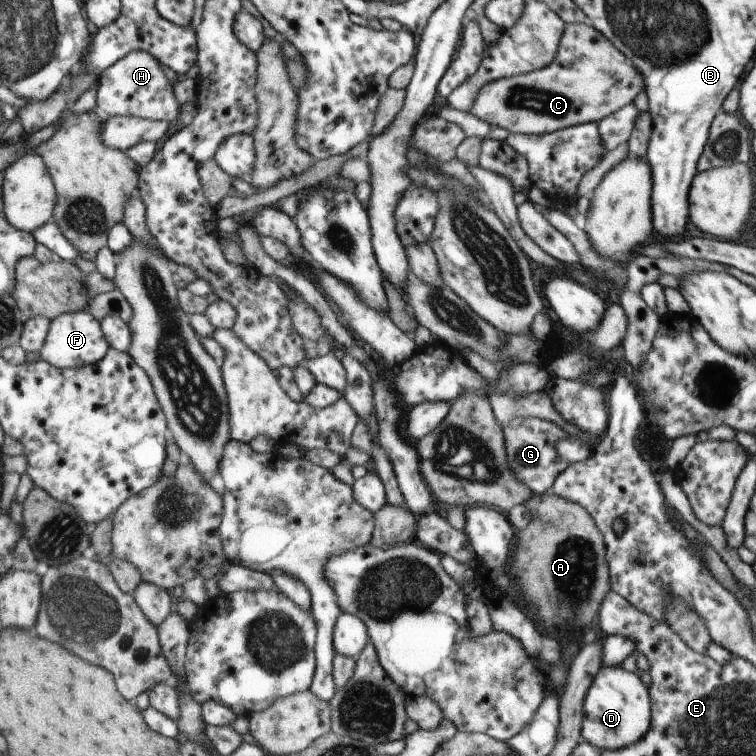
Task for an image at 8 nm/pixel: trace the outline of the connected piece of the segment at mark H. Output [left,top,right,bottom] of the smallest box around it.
[96,50,181,122]

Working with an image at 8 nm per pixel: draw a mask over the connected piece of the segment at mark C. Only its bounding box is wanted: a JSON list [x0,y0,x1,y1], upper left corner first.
[465,22,646,135]

